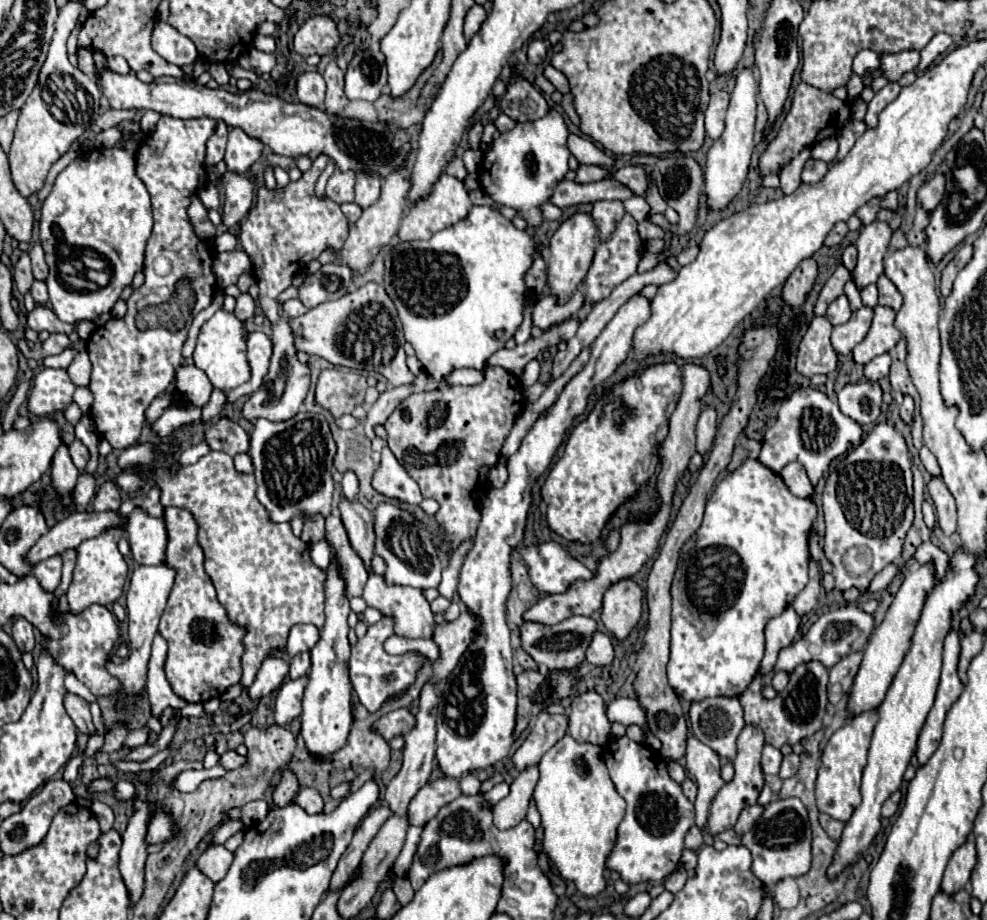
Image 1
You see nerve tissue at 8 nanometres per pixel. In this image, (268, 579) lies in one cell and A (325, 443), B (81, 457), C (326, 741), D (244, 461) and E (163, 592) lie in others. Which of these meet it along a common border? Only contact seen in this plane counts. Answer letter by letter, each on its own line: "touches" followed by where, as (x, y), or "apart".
A: touches (263, 505)
B: apart
C: touches (324, 602)
D: touches (237, 470)
E: apart

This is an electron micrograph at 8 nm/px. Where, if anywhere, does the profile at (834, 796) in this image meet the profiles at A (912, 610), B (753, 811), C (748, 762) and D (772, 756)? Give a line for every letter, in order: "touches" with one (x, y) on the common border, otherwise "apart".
A: touches (863, 711)
B: apart
C: apart
D: apart

